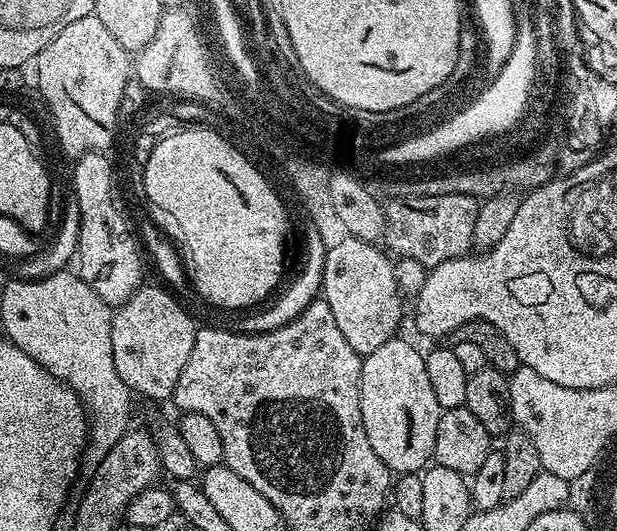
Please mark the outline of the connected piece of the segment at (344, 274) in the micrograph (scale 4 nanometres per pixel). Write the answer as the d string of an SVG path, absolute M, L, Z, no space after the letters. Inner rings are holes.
M344 236L339 244L327 247L325 256L321 297L333 311L341 336L349 340L349 348L361 356L374 352L381 344L396 337L400 333L399 321L403 318L404 299L399 281L395 279L395 267L392 259L379 248L376 243Z

